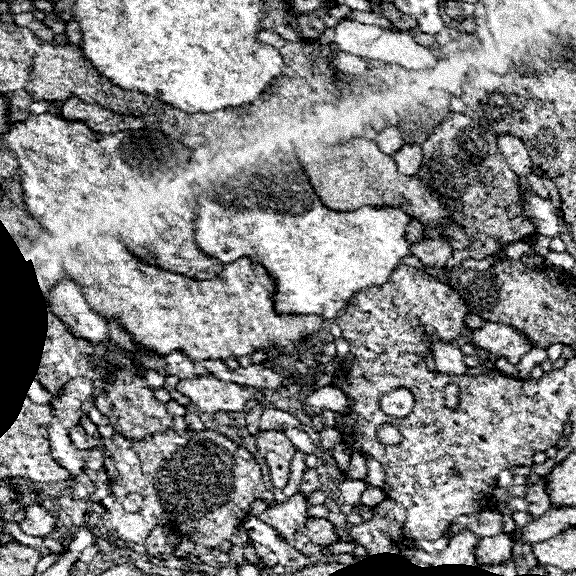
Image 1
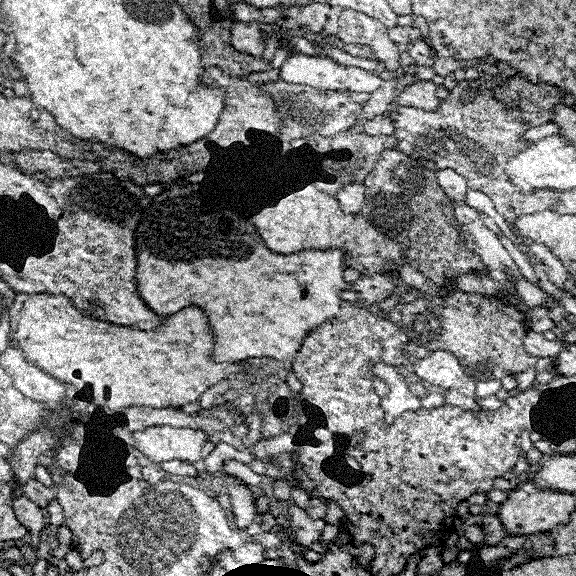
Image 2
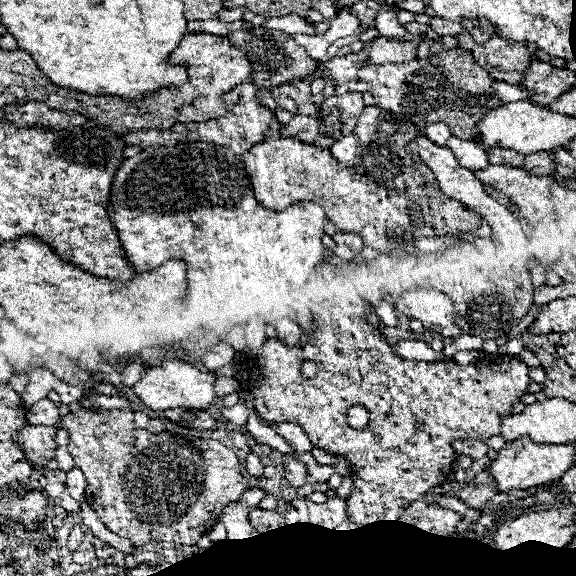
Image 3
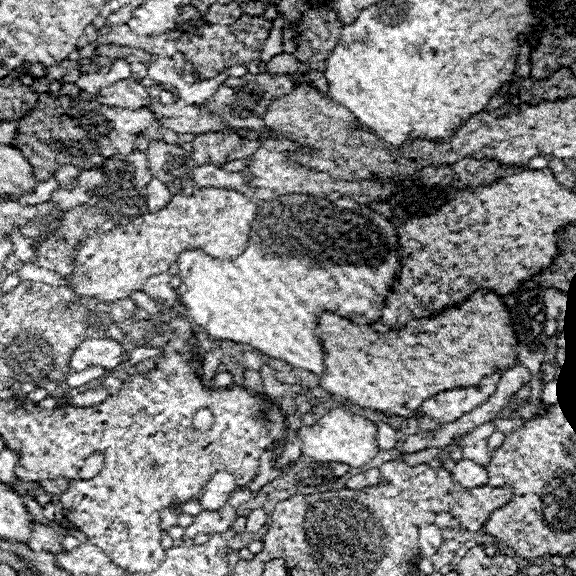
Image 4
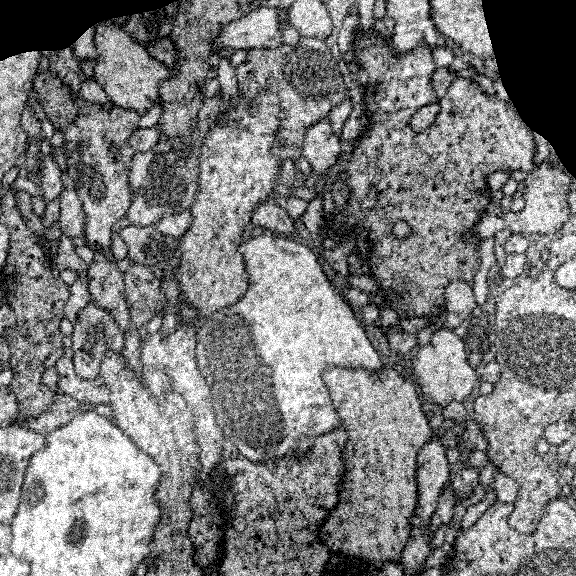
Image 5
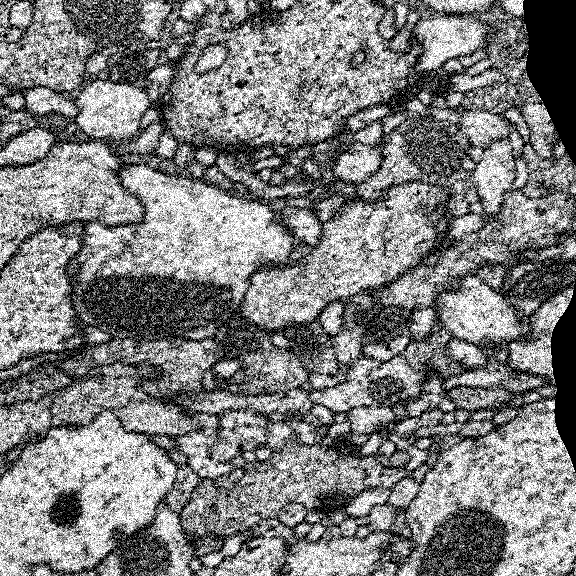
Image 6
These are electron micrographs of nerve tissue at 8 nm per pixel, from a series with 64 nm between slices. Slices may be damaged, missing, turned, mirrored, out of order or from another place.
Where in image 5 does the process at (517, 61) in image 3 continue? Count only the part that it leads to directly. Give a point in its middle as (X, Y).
(52, 92)

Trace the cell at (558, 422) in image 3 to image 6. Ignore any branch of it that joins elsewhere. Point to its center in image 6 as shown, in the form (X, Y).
(443, 37)

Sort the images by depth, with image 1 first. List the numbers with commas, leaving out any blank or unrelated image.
1, 2, 3, 4, 5, 6

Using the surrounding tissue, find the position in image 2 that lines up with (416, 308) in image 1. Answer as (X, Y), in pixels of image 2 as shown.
(366, 344)

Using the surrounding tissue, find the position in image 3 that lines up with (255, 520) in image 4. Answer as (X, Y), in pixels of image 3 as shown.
(254, 469)

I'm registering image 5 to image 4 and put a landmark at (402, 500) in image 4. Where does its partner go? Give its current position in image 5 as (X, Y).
(514, 414)

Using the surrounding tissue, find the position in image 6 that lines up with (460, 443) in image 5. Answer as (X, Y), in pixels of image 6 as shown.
(39, 115)

